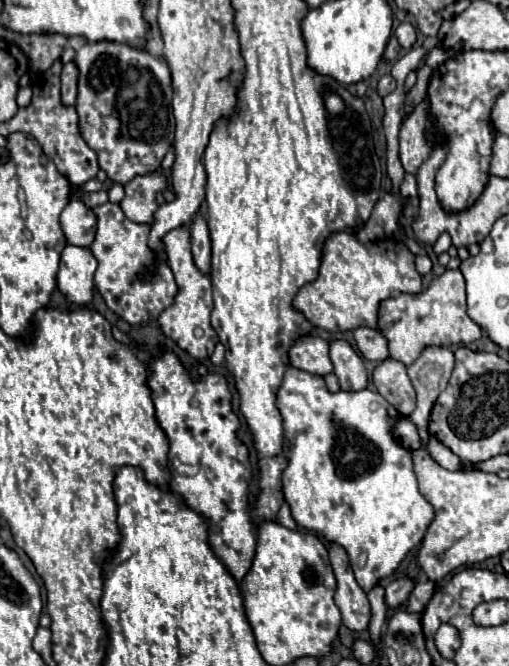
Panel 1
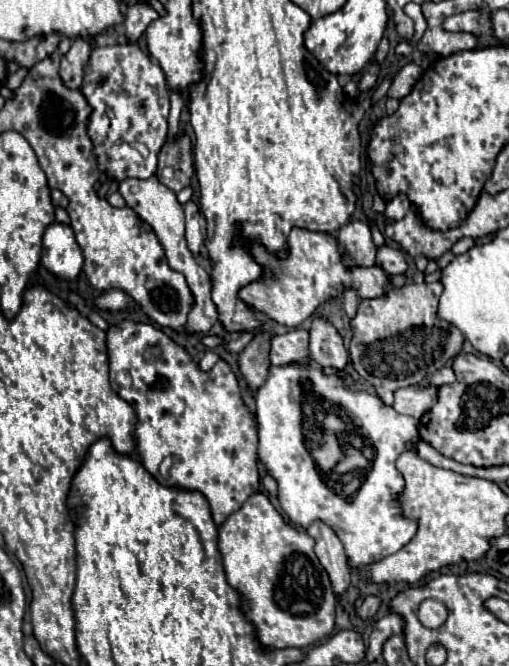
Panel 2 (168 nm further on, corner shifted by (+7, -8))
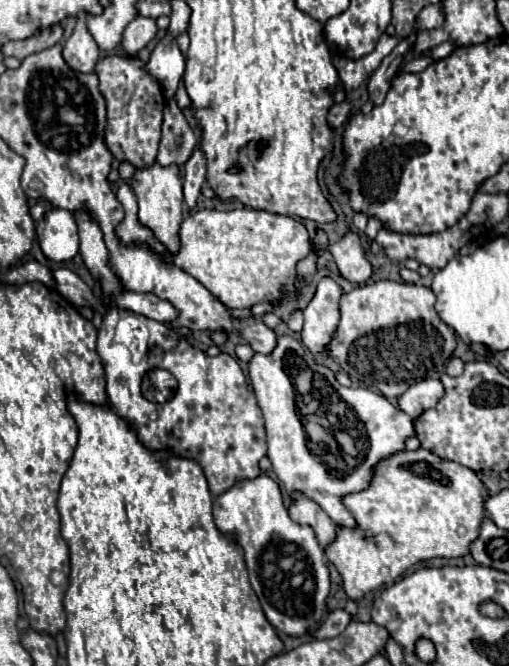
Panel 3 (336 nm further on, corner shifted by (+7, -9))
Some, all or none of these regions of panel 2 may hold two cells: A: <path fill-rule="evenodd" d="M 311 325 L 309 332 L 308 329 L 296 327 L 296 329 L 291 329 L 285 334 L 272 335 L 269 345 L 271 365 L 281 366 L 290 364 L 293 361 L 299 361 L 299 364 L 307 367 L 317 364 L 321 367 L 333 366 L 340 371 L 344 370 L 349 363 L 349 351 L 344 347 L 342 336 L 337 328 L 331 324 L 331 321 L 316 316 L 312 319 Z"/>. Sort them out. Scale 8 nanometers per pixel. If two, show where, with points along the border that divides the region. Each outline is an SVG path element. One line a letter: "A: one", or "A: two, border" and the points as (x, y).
A: two, border (309, 332), (308, 356), (312, 363)

